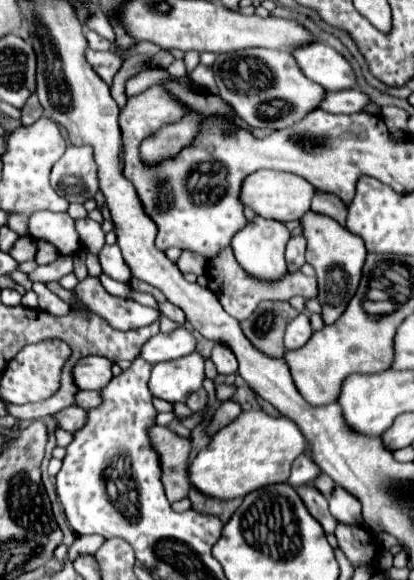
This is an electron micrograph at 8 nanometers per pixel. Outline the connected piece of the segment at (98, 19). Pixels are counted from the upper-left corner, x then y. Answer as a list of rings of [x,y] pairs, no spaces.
[[[93,16],[93,18],[89,18],[87,20],[87,26],[91,28],[91,30],[95,30],[95,32],[99,32],[105,40],[109,40],[113,46],[115,46],[115,32],[113,32],[113,26],[105,20],[105,16]]]

